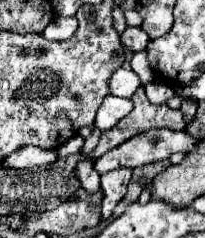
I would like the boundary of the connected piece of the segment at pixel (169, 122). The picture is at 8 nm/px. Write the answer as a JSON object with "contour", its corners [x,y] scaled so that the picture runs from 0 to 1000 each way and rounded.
{"contour":[[[683,361],[654,403],[634,412],[654,429],[654,462],[605,487],[556,538],[498,555],[478,622],[449,639],[449,664],[498,655],[537,622],[595,605],[605,588],[732,546],[732,538],[839,538],[839,546],[898,546],[898,496],[878,462],[829,462],[820,445],[751,445],[722,429],[702,370]]]}

